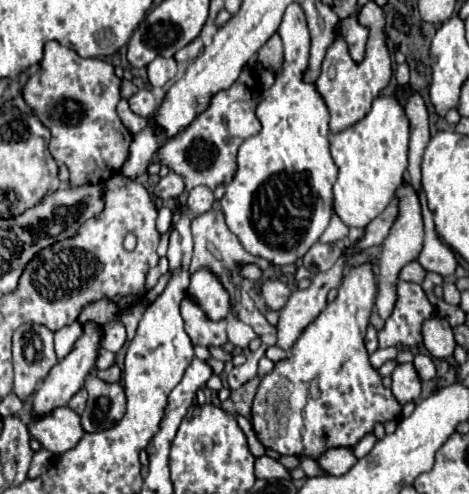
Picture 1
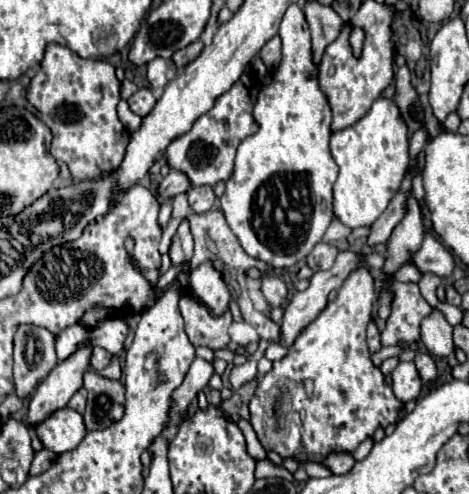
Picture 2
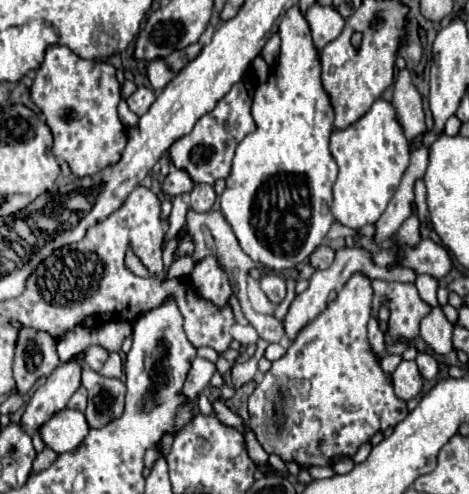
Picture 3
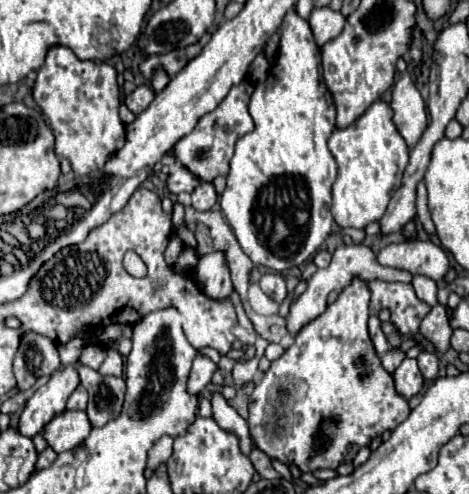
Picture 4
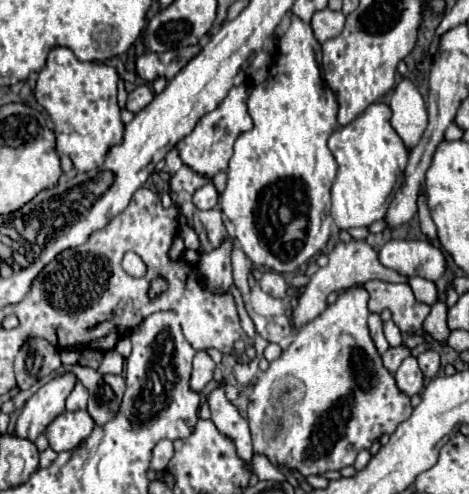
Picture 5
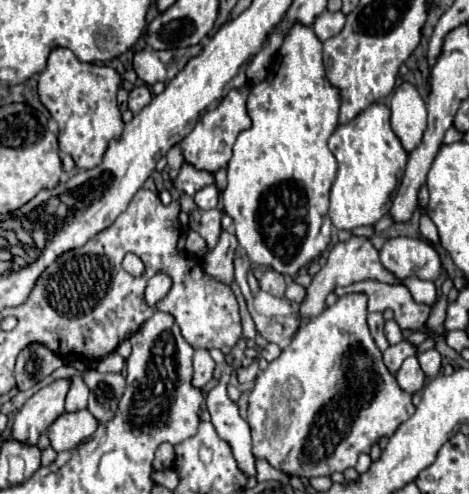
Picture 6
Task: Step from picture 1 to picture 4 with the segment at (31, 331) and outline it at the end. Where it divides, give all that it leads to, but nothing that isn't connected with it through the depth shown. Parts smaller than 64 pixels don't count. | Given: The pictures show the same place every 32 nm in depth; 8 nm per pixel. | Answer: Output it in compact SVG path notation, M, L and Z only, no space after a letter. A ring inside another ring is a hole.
M24 332L20 336L20 346L14 358L18 390L28 390L40 376L50 376L60 366L56 344L48 336L36 332Z

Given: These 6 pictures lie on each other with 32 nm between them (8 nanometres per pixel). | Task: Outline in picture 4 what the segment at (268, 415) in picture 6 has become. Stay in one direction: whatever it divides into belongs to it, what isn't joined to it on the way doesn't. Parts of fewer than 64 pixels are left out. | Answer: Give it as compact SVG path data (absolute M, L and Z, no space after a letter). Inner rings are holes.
M354 278L338 298L328 304L316 320L306 324L294 338L294 344L272 362L270 370L264 372L262 380L250 394L248 426L254 444L266 452L270 458L278 458L284 464L296 464L302 472L314 472L318 468L336 468L342 462L350 462L362 446L368 446L374 436L394 430L410 414L408 400L398 396L392 376L382 368L376 356L370 336L368 336L368 316L370 316L370 288L368 282ZM280 382L302 382L308 386L302 400L294 402L294 410L280 414Z

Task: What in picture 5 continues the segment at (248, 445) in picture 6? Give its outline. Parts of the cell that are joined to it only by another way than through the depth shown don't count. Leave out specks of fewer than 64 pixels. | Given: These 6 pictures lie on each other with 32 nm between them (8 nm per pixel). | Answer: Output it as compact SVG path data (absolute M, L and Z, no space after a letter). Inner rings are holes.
M224 386L212 390L212 394L208 396L208 404L212 412L212 422L216 424L216 428L220 428L224 436L234 440L238 456L250 464L254 454L250 428L248 428L248 422L238 414L236 406L224 396Z

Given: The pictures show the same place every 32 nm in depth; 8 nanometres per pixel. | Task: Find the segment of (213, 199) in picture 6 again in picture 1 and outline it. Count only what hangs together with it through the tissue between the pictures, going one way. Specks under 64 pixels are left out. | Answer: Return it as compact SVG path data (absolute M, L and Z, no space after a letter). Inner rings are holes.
M196 186L190 194L188 194L188 208L194 212L194 214L204 214L212 208L214 204L214 194L210 188L204 188L204 186Z

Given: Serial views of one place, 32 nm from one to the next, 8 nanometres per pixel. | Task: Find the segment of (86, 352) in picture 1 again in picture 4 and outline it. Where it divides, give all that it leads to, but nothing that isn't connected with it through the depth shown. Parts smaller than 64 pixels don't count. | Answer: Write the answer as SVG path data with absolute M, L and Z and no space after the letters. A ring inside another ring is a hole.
M62 366L56 370L50 380L40 386L34 396L26 402L26 408L20 416L18 430L24 432L24 436L38 434L56 414L60 414L66 408L68 396L78 388L80 376L76 366Z

